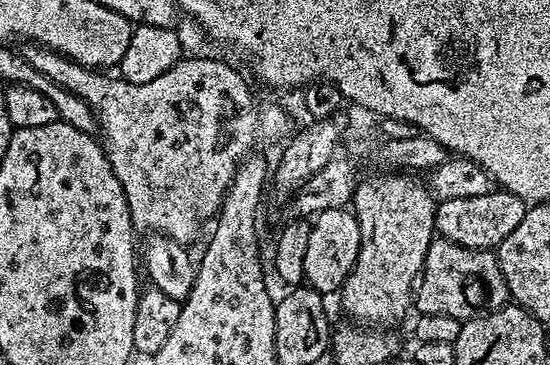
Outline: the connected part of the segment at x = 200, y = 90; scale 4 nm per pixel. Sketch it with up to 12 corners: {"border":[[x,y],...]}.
{"border":[[25,42],[92,108],[138,231],[195,241],[238,166],[290,133],[185,56],[131,84]]}

